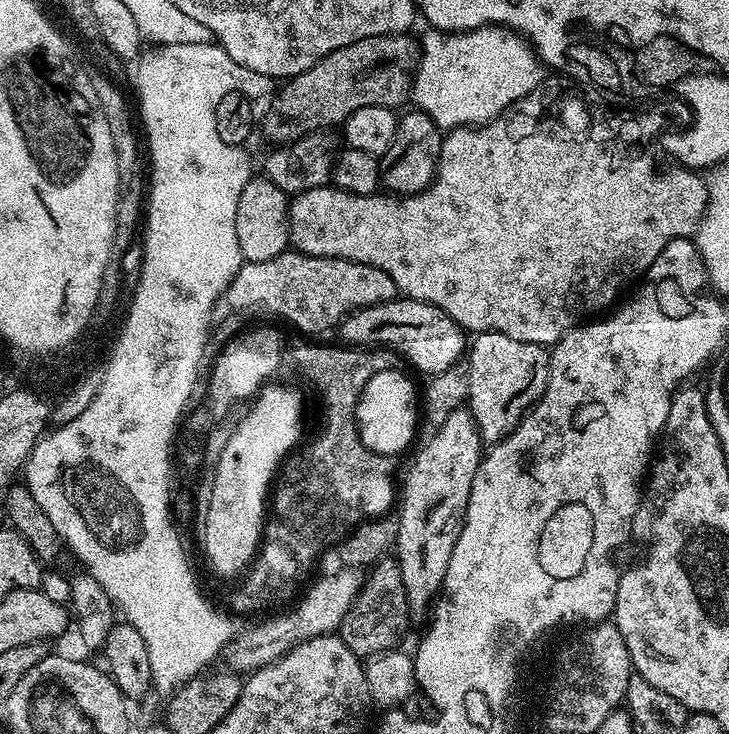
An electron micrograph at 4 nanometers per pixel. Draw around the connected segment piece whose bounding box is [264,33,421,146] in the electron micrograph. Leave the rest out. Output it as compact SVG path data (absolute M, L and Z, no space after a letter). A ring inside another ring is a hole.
M395 33L390 36L367 36L358 42L350 42L338 50L326 54L314 66L310 66L310 70L302 70L302 74L291 77L285 83L288 85L280 93L277 91L267 101L267 103L269 102L268 109L264 112L265 138L272 143L272 146L288 146L293 141L300 140L312 132L332 130L335 124L343 125L352 112L361 110L364 106L398 108L398 105L404 100L407 101L416 66L419 64L421 47L419 41L417 39L415 41L411 36L405 33Z

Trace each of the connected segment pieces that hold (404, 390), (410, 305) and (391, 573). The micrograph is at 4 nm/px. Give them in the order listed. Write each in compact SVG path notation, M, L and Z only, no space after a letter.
M389 368L374 374L363 388L359 402L356 404L356 423L360 440L371 452L385 458L400 453L411 442L416 430L416 420L420 418L418 390L417 388L415 390L413 382L403 372L401 369Z
M397 298L387 300L385 304L375 304L369 308L357 308L356 311L348 313L338 325L338 333L345 345L348 346L383 346L392 349L405 361L408 360L420 372L425 372L425 377L437 376L442 370L453 368L461 363L466 352L466 340L464 344L465 329L454 322L443 310L433 304L427 304L424 300L409 300Z
M381 558L371 565L369 572L372 573L363 577L356 601L342 618L338 629L342 642L346 642L346 646L350 646L355 656L361 658L371 658L379 652L395 649L399 645L396 643L403 638L404 631L408 628L408 620L410 621L400 561L395 558Z

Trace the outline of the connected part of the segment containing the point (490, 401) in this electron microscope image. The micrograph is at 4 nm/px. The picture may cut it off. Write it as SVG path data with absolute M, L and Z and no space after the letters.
M501 332L475 333L466 352L468 370L468 398L466 407L471 412L480 439L495 442L516 429L520 420L544 395L548 385L550 352L543 344L522 342Z

